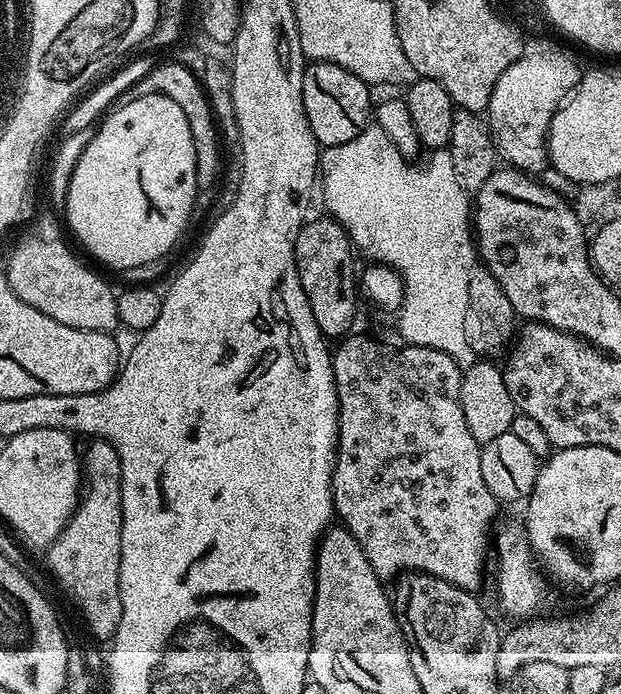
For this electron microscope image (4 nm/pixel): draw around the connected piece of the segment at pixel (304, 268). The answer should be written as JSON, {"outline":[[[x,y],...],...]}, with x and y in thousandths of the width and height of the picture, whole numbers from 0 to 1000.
{"outline":[[[538,314],[498,316],[483,330],[477,344],[477,388],[493,418],[499,447],[506,447],[506,464],[525,487],[552,487],[568,477],[576,434],[576,385],[567,376],[570,353],[560,334]]]}

